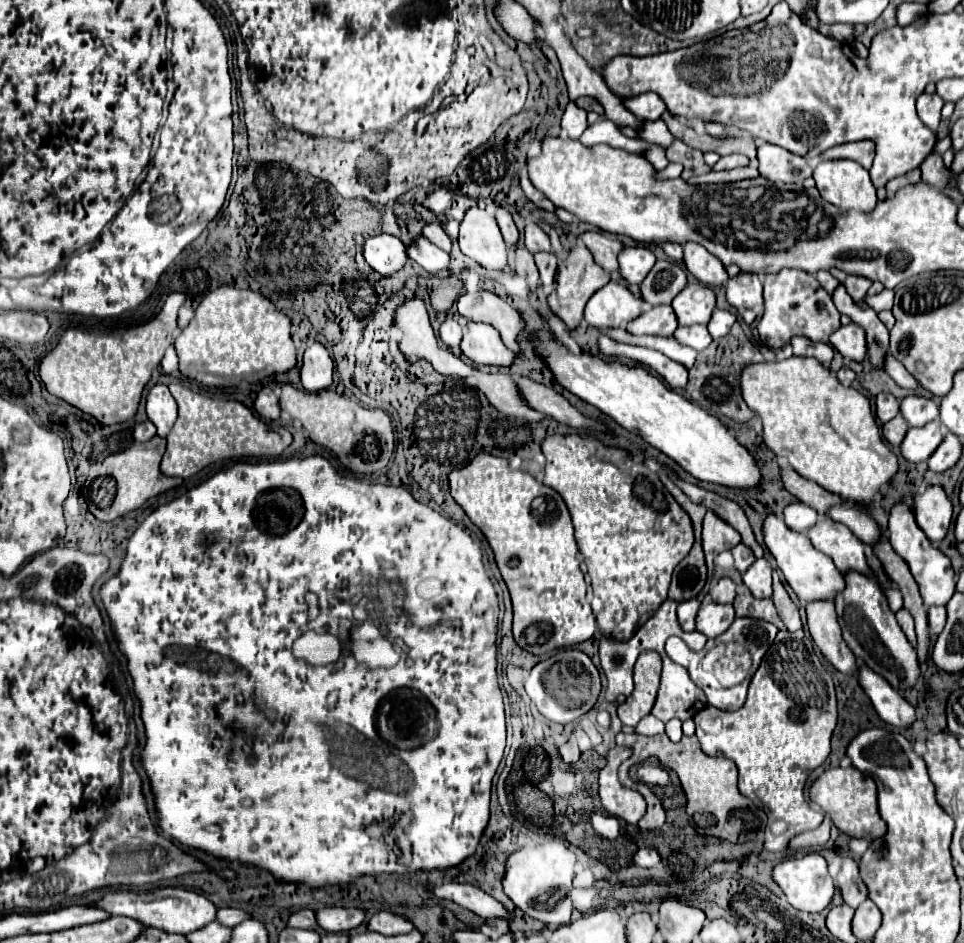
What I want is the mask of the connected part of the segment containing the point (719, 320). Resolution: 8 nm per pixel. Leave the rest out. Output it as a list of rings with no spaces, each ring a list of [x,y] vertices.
[[[714,309],[712,319],[710,319],[710,323],[708,323],[708,331],[710,331],[712,339],[724,337],[724,335],[730,331],[730,327],[732,327],[734,321],[736,321],[736,315],[734,315],[734,313],[724,311],[724,309]]]

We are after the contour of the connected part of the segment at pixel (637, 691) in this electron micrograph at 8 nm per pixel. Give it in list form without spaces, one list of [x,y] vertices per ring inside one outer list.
[[[641,652],[634,665],[634,691],[622,705],[618,705],[618,717],[624,725],[636,727],[638,721],[650,713],[661,671],[662,660],[657,652]]]

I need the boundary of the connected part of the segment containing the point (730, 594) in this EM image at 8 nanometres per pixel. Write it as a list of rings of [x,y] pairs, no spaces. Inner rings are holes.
[[[720,579],[716,587],[710,591],[714,603],[732,603],[736,597],[736,585],[732,579]]]

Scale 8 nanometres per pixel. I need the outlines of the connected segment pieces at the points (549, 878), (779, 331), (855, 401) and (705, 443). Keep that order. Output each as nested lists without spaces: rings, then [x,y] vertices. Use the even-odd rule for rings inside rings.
[[[550,841],[534,847],[522,847],[508,857],[506,875],[502,879],[504,893],[514,901],[518,909],[522,909],[532,919],[550,925],[566,925],[572,913],[572,879],[574,879],[574,865],[576,855],[574,851],[562,841]],[[542,859],[550,863],[542,863]],[[540,861],[540,863],[538,863]]]
[[[782,269],[766,275],[764,281],[764,315],[758,323],[758,333],[764,345],[778,349],[790,343],[790,337],[804,335],[812,341],[822,341],[840,327],[840,313],[830,295],[818,285],[816,277],[800,269]]]
[[[796,355],[782,361],[750,363],[746,369],[742,369],[740,389],[746,405],[762,419],[764,445],[776,457],[786,457],[796,473],[816,481],[842,499],[868,503],[876,493],[880,493],[882,487],[886,487],[890,477],[896,473],[898,459],[882,441],[880,429],[870,409],[870,401],[854,387],[844,387],[822,363]]]
[[[534,333],[532,339],[540,339],[538,353],[544,357],[546,365],[564,389],[610,415],[624,429],[640,435],[646,443],[674,459],[698,481],[730,489],[756,489],[762,485],[756,457],[728,433],[720,419],[690,403],[682,395],[666,389],[666,385],[644,367],[606,363],[590,355],[576,357],[564,345],[554,343],[550,333]]]

